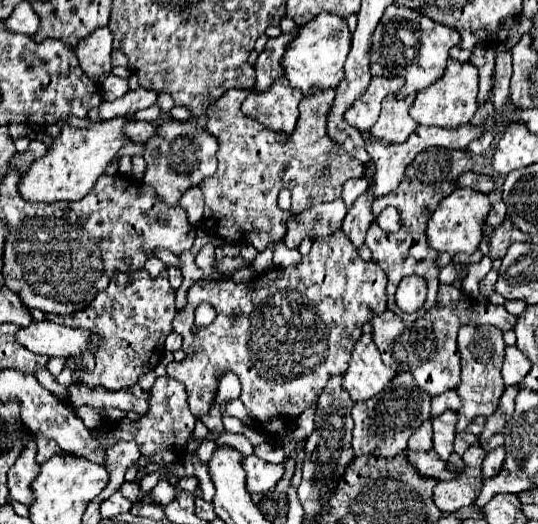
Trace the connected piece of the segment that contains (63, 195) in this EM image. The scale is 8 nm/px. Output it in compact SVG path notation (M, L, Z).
M131 115L97 121L81 129L73 125L63 125L59 137L51 143L49 153L37 159L21 179L19 185L21 197L25 197L27 201L45 201L45 203L77 201L85 197L93 189L97 177L105 173L105 167L109 165L113 155L121 147L131 143L129 137L125 135L127 123L131 123Z

